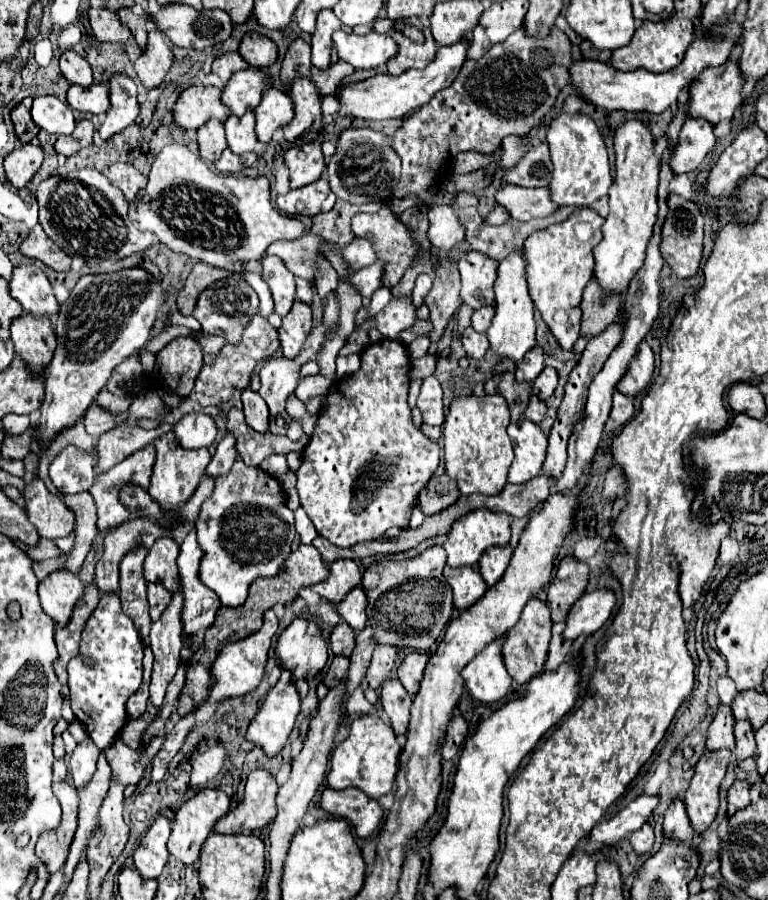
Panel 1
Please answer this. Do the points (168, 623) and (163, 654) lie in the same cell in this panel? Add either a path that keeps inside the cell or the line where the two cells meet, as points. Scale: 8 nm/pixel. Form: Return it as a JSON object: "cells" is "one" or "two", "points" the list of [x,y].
{"cells":"one","points":[[164,639]]}

